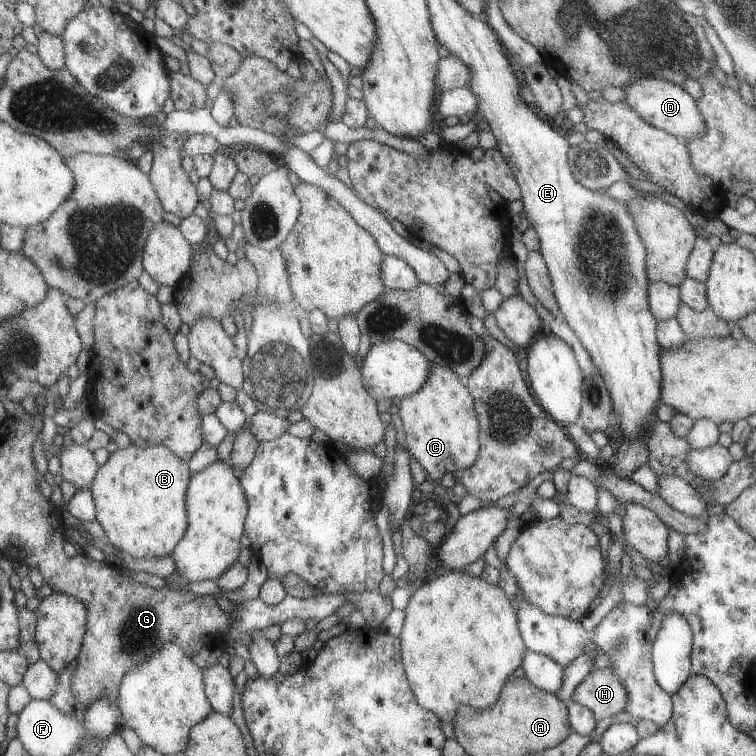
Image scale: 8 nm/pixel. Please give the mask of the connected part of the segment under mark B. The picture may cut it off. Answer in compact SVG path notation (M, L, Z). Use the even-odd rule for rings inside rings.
M130 444L118 449L102 464L90 486L95 502L95 519L102 526L106 538L123 553L138 559L160 558L173 552L188 528L185 498L190 470L185 460L178 458L167 445L148 448Z

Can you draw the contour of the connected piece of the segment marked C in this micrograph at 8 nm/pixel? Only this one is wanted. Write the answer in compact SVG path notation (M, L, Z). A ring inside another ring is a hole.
M430 362L430 377L422 389L412 396L400 399L399 415L404 427L405 446L412 457L421 464L426 471L429 481L439 481L444 474L453 474L472 466L478 458L480 450L479 422L474 410L474 400L468 388L468 377L460 378L454 370L438 366Z

